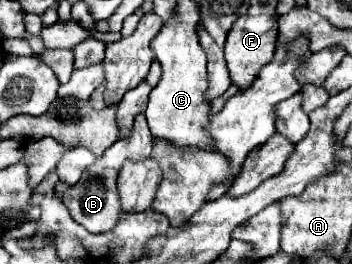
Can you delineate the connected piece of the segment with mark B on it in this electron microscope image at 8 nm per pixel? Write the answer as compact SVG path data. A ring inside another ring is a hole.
M140 114L136 116L134 120L134 126L132 126L132 134L126 136L126 140L118 140L114 142L82 176L80 184L74 184L70 186L64 196L62 196L62 202L66 204L66 208L70 210L70 216L82 224L88 232L92 234L100 234L100 232L110 232L118 222L120 222L120 216L124 214L122 212L122 206L120 206L120 198L118 198L118 190L116 190L116 178L118 178L118 172L124 164L126 158L132 158L132 160L142 160L142 158L148 158L150 156L150 150L152 150L152 136L148 132L148 126L146 126L146 118Z

